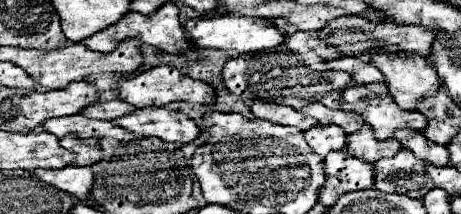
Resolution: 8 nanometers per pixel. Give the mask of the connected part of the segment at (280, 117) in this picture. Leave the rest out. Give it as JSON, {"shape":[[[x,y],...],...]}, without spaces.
{"shape":[[[254,101],[252,113],[258,119],[266,119],[276,125],[294,125],[302,127],[302,131],[308,131],[312,125],[318,125],[312,117],[302,115],[300,111],[286,107],[286,105],[276,105],[276,103],[266,103],[266,101]]]}

